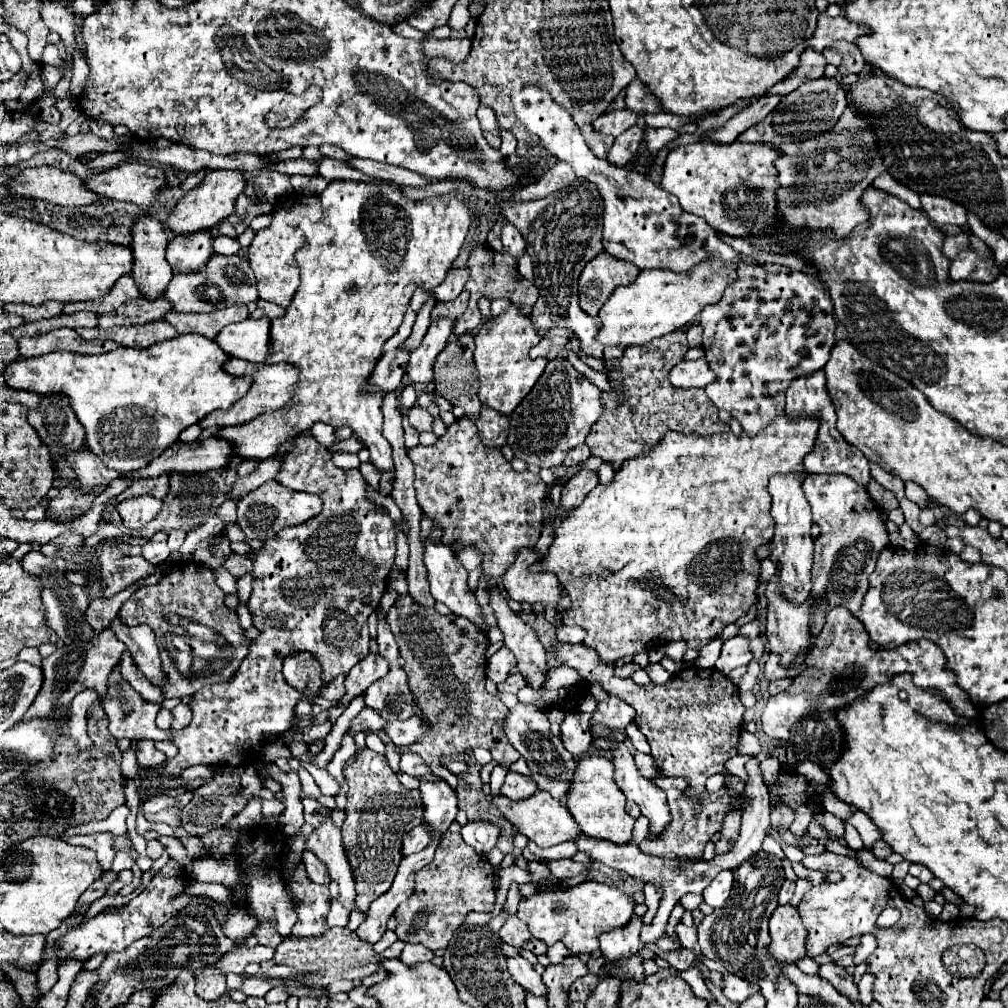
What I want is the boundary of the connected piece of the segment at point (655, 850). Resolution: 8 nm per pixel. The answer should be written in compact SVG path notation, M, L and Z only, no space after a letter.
M658 777L654 780L659 785L669 799L669 809L671 809L671 823L667 825L667 829L659 835L652 838L650 836L644 839L640 845L640 850L645 855L653 855L653 857L665 857L665 859L679 859L679 861L699 861L703 855L703 849L707 845L707 841L721 831L723 827L723 819L729 811L739 809L743 811L745 803L747 803L747 795L745 793L731 793L727 789L721 789L717 793L703 793L703 795L685 795L687 789L687 781L683 777Z

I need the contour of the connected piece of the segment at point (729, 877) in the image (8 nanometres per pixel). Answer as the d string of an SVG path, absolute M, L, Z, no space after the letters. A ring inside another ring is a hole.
M721 871L713 881L711 885L707 887L707 891L703 891L703 899L707 905L711 907L723 907L725 901L729 899L729 893L731 893L731 887L733 887L733 873L731 871Z

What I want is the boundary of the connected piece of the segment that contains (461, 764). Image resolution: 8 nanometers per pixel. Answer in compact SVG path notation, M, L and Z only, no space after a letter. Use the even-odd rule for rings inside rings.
M443 757L443 759L441 759L441 765L443 765L445 769L449 769L451 773L455 773L455 775L459 775L459 773L465 773L465 771L467 771L467 763L465 763L465 761L459 761L459 759Z

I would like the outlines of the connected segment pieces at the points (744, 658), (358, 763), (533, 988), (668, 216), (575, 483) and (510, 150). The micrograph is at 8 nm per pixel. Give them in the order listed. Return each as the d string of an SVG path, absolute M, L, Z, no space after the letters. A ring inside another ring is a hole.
M737 635L723 643L723 651L721 651L721 657L717 659L715 667L719 671L723 671L725 675L729 675L735 667L747 665L751 659L753 659L753 653L749 649L749 639L743 635Z
M361 749L359 757L351 767L345 769L345 779L349 785L345 823L341 827L343 843L349 853L349 863L353 869L353 879L357 885L355 909L367 911L367 907L389 891L395 871L401 863L399 847L403 835L411 831L423 819L423 805L419 791L407 791L399 783L397 775L389 767L385 755L371 749Z
M511 957L507 959L511 977L525 987L525 991L529 991L531 995L539 995L539 997L547 997L547 987L541 983L541 975L533 969L533 965L523 959L523 957Z
M537 87L515 91L513 103L521 123L529 133L537 133L541 145L549 149L551 155L567 161L577 177L597 185L603 197L603 247L609 255L631 261L639 269L671 269L679 273L689 271L695 263L701 263L715 253L721 255L721 259L733 259L737 255L737 251L733 251L705 219L683 211L675 195L657 187L647 175L595 157L571 115L553 103L547 91L539 91Z
M579 471L575 477L569 479L569 483L563 487L563 493L561 493L561 507L563 507L563 517L579 507L583 503L583 499L587 497L587 493L591 489L597 487L597 479L595 479L595 473L589 473L589 471Z
M503 129L503 143L501 143L501 149L499 149L499 151L507 157L507 155L513 155L513 153L515 153L515 147L517 147L515 135Z

